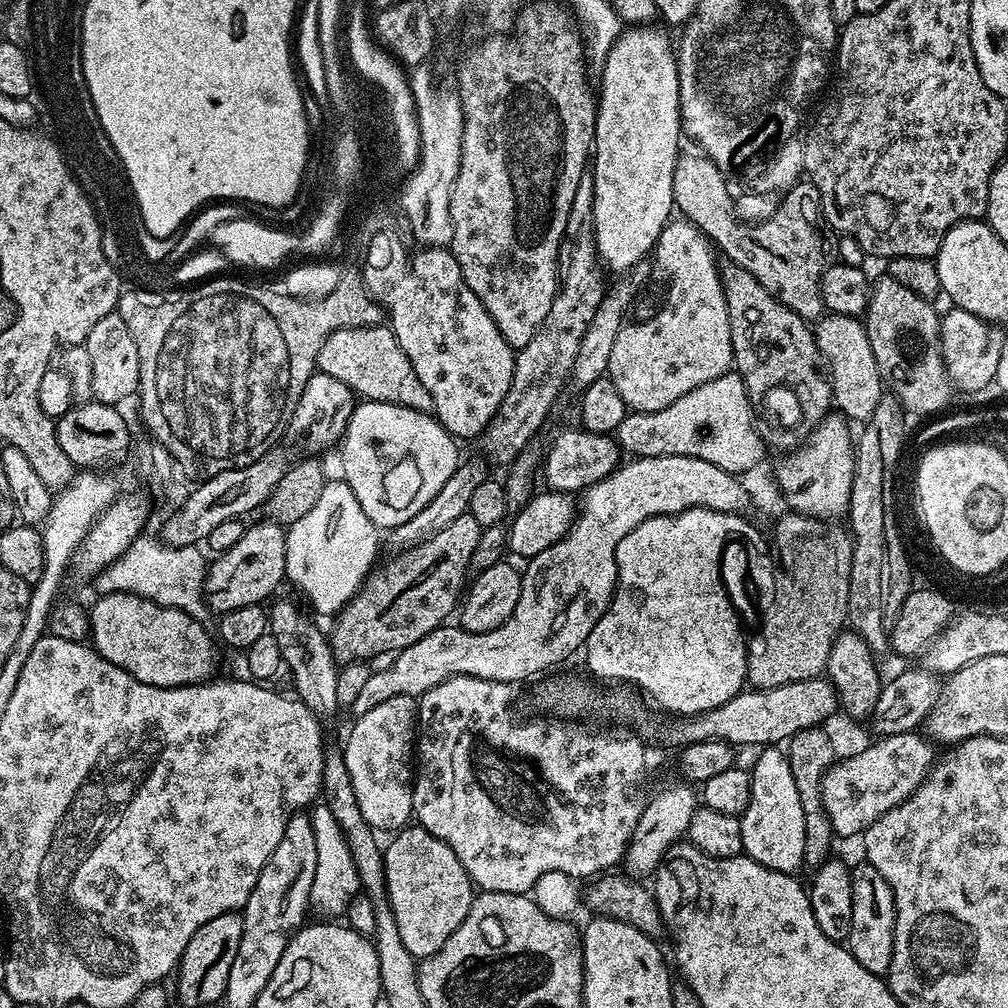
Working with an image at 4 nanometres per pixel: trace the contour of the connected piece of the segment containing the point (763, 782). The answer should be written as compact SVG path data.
M768 746L761 752L764 753L757 758L756 765L751 765L750 768L750 802L739 817L743 855L770 870L796 874L799 873L799 868L805 867L803 846L806 829L788 753L780 746Z

